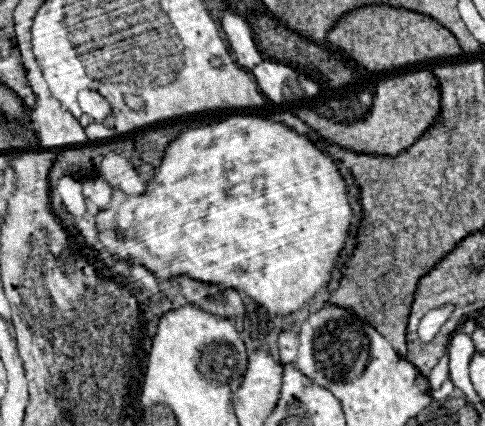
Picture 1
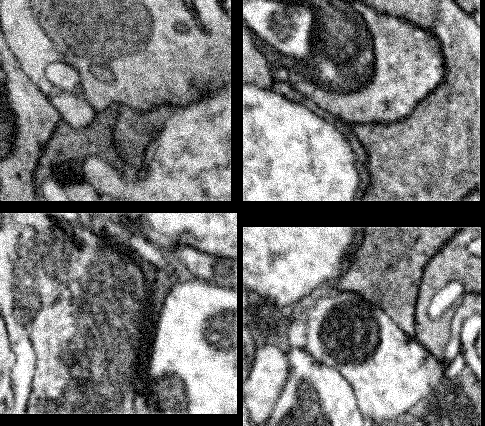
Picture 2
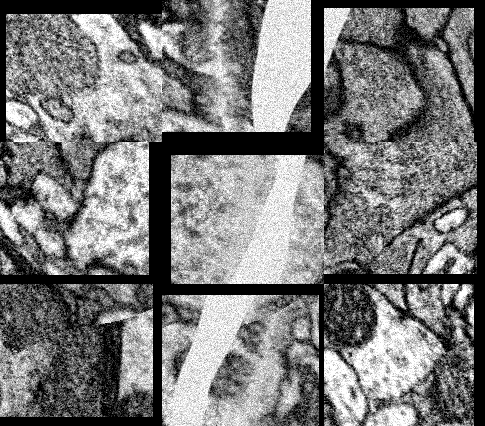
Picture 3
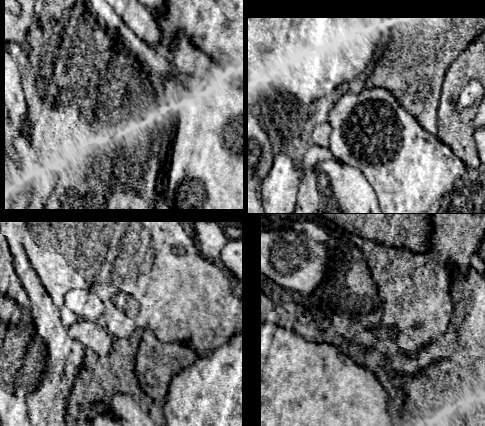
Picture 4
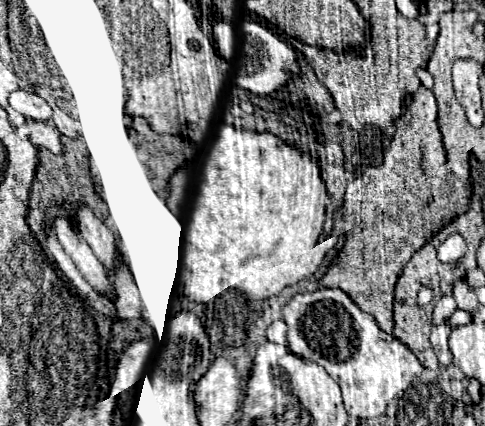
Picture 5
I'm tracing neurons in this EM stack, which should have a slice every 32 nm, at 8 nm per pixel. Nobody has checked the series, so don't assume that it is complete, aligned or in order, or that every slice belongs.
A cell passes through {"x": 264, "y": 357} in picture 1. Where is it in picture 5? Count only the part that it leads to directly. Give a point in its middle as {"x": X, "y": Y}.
{"x": 219, "y": 389}

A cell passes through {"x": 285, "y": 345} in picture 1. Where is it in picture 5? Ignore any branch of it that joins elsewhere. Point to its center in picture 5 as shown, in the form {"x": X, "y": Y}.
{"x": 276, "y": 331}

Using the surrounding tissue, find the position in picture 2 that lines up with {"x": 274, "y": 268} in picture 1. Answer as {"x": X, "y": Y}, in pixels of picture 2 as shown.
{"x": 281, "y": 265}

